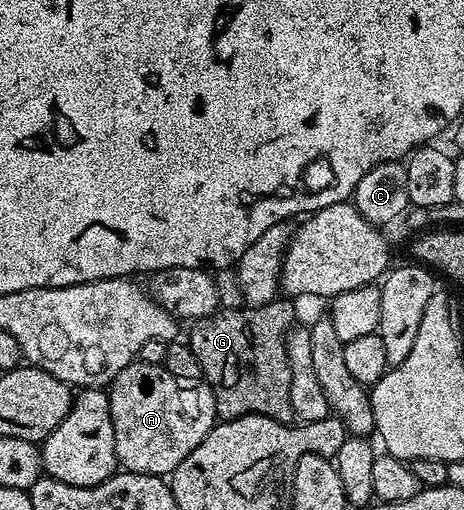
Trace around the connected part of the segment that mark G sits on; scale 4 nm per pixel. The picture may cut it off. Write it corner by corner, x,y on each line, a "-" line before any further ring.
276,300
264,306
253,306
241,310
225,310
220,308
216,310
215,313
209,315
208,318
198,319
198,321
192,325
195,327
191,330
189,345
193,348
193,356
197,356
197,364
201,364
201,372
203,373
202,381
206,382
207,385
211,387
211,391
215,397
215,413
220,419
233,419
243,417
246,414
264,414
275,421
283,423
291,424
296,421
296,416
293,412
293,404
289,404
289,360
287,359
287,347
285,345
285,335
292,323
296,321
294,318
294,308
287,302

